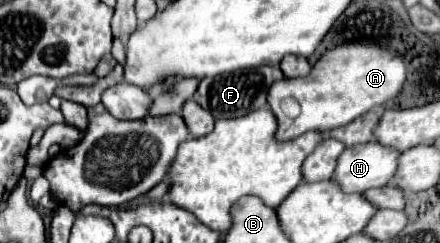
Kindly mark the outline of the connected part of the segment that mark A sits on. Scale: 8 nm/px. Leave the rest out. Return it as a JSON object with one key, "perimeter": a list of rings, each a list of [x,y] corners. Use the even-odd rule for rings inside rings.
{"perimeter":[[[348,43],[334,47],[326,51],[312,65],[310,75],[272,83],[268,91],[268,105],[278,121],[276,139],[288,141],[306,131],[328,133],[336,127],[342,127],[354,121],[358,115],[364,115],[366,111],[384,105],[388,99],[398,95],[404,79],[406,79],[406,65],[396,55],[396,51],[362,43],[352,43],[352,45]],[[288,97],[300,105],[298,117],[288,117],[282,111],[282,101]]]}

